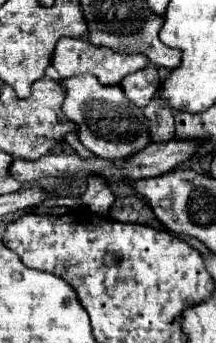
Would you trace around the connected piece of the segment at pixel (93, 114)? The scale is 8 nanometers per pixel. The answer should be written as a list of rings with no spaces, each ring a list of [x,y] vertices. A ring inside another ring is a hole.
[[[82,74],[80,78],[66,78],[60,84],[66,92],[62,110],[72,122],[80,126],[78,138],[90,152],[100,158],[128,158],[150,144],[148,120],[144,118],[142,108],[132,106],[120,86],[104,86],[96,82],[92,74]]]

